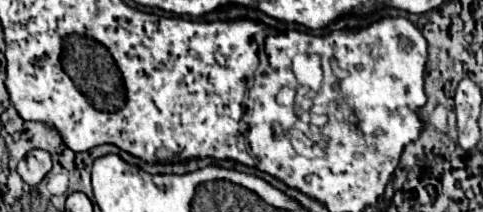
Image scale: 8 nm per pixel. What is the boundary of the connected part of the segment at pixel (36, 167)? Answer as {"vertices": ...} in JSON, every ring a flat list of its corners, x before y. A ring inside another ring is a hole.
{"vertices":[[33,150,19,162,17,172,29,186,37,186,51,172,51,166,53,164,51,164,49,152]]}

